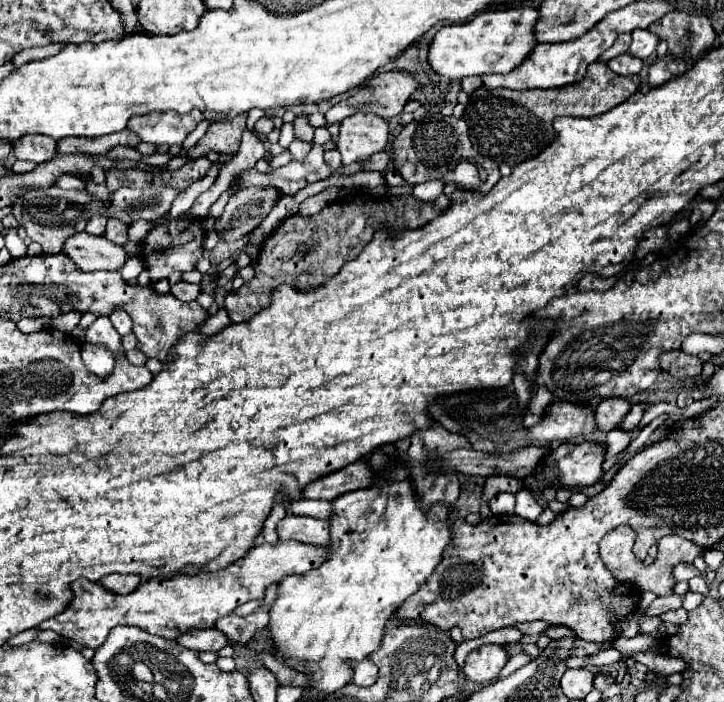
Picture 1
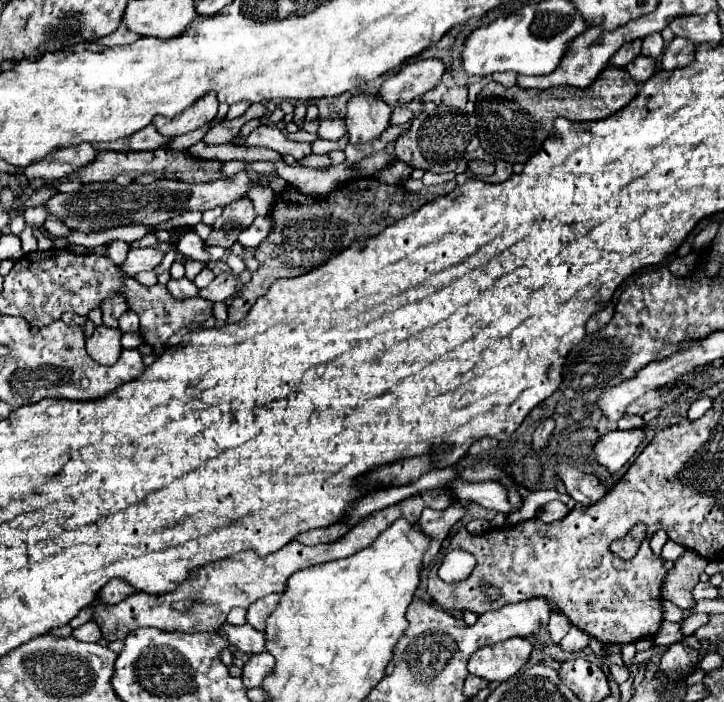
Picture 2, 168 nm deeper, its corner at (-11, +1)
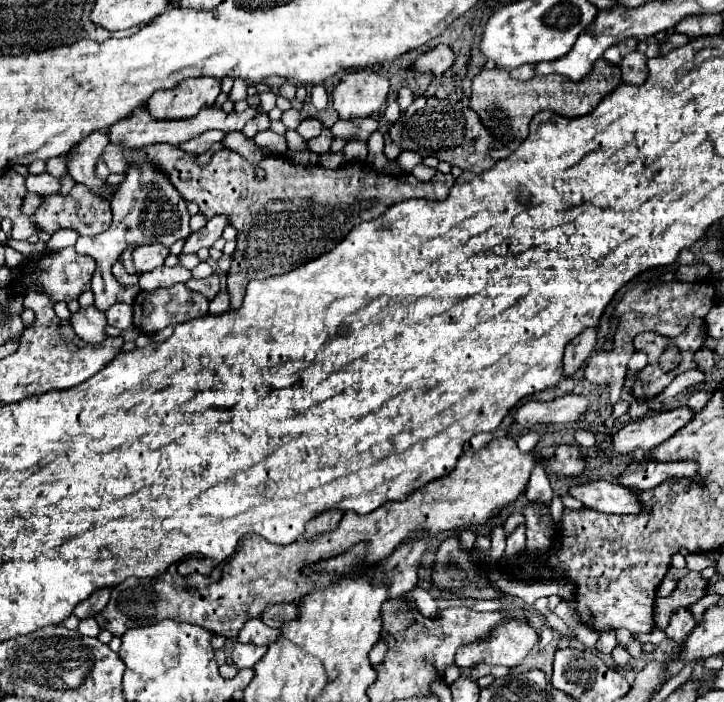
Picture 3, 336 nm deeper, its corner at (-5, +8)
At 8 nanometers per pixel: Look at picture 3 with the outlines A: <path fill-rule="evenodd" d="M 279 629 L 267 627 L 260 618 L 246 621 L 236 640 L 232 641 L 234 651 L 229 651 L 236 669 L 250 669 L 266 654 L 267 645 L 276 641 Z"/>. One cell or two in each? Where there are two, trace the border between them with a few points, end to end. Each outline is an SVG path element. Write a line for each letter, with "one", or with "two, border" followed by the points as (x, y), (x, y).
A: two, border (234, 641), (250, 643), (266, 646)

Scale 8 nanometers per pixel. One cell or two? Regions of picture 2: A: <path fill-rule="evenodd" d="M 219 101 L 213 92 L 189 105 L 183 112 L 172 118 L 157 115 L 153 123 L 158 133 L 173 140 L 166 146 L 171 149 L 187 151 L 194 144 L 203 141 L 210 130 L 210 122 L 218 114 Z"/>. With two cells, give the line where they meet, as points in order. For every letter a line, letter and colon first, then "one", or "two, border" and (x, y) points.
A: two, border (209, 123), (206, 122), (195, 129), (173, 137)

